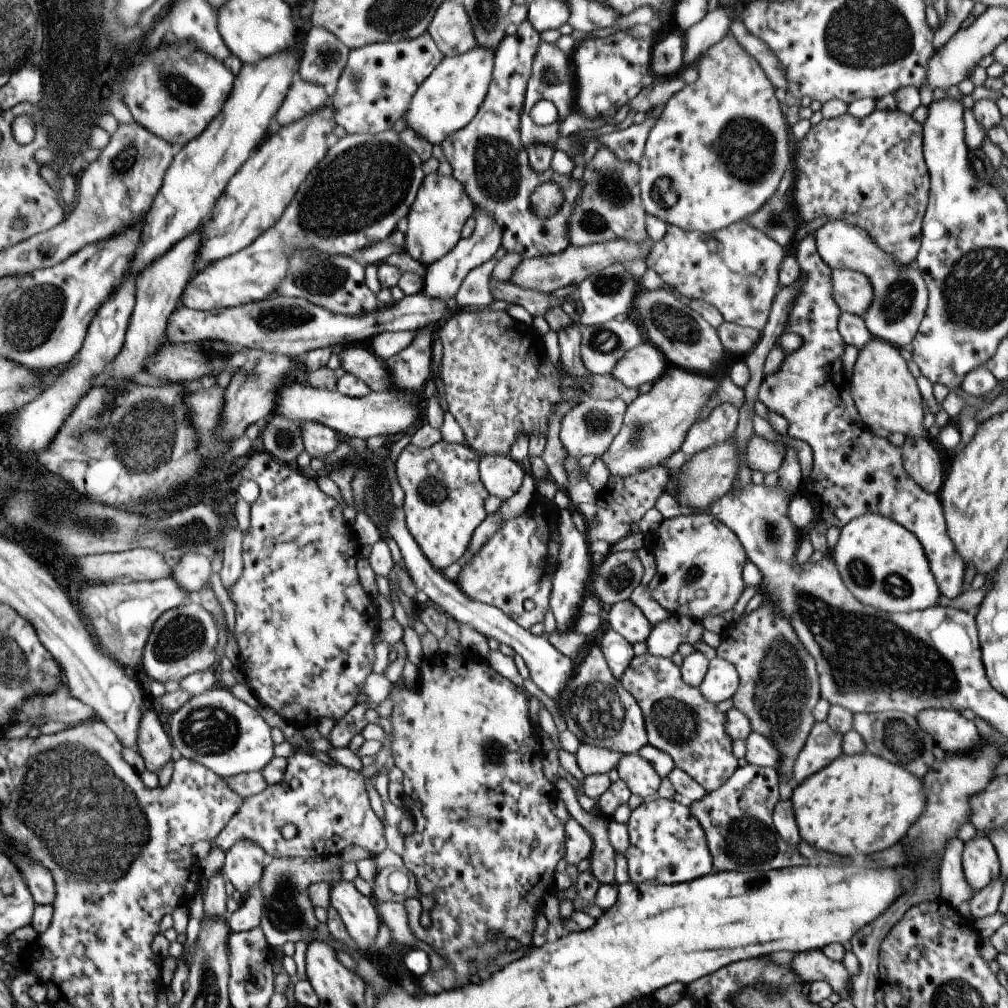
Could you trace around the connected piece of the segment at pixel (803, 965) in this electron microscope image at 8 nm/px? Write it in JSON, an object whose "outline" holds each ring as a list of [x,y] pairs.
{"outline":[[[813,950],[796,954],[791,959],[789,968],[807,984],[813,981],[825,981],[832,988],[835,999],[850,1000],[851,975],[840,962],[827,958],[822,951]]]}

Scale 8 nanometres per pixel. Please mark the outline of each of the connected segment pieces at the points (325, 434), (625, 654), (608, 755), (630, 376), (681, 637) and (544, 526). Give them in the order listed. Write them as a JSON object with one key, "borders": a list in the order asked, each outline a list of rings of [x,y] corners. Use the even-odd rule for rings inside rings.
{"borders":[[[[299,422],[302,447],[309,454],[310,458],[318,458],[323,454],[331,454],[336,448],[337,442],[341,439],[330,427],[318,422]]],[[[604,624],[602,631],[598,646],[603,653],[610,673],[619,680],[629,661],[635,655],[632,651],[632,644],[629,644],[627,640],[607,624]]],[[[581,743],[573,753],[575,762],[584,776],[607,774],[609,770],[616,767],[621,755],[617,751],[584,743]]],[[[641,341],[623,353],[609,374],[628,389],[637,389],[645,382],[653,384],[668,365],[659,349],[647,341]]],[[[668,616],[667,619],[657,621],[650,627],[650,633],[645,640],[646,652],[654,657],[670,658],[672,654],[675,654],[679,644],[689,643],[687,640],[695,638],[698,640],[699,636],[699,624],[694,620],[685,620],[687,624],[691,622],[691,636],[689,634],[683,634],[679,630],[679,622],[677,622],[675,616]]],[[[553,498],[548,502],[533,500],[523,514],[505,521],[491,538],[481,547],[481,550],[471,557],[471,560],[458,572],[455,580],[459,590],[471,600],[479,601],[502,610],[515,624],[529,630],[530,626],[542,622],[543,613],[548,606],[551,590],[551,579],[558,567],[559,537],[556,529],[559,507]],[[532,600],[533,609],[525,611],[523,601]]]]}

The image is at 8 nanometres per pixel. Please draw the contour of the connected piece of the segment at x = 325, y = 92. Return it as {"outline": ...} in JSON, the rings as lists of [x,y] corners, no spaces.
{"outline":[[[297,73],[294,74],[277,112],[274,114],[279,126],[298,121],[312,110],[321,108],[329,98],[329,89],[321,85],[304,81]]]}

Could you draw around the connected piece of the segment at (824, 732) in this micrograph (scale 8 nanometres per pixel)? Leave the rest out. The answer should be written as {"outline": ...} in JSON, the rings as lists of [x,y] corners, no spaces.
{"outline":[[[826,719],[815,722],[795,759],[792,775],[798,785],[821,767],[827,766],[842,753],[842,735],[827,724]]]}

